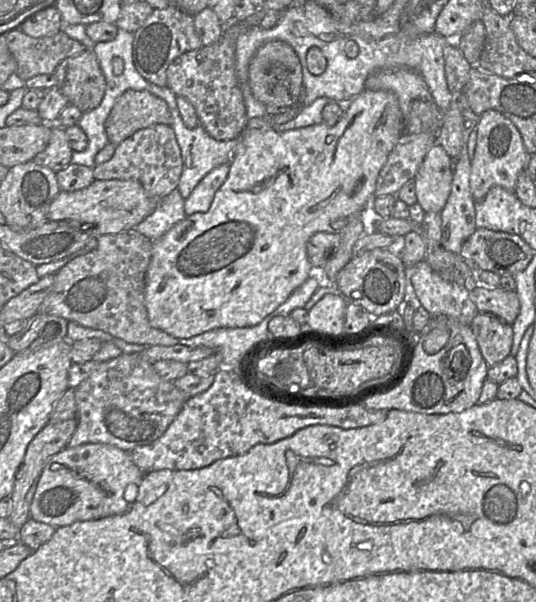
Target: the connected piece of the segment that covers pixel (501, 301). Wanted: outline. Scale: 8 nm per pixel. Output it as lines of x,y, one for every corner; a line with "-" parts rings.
477,285
470,294
479,312
493,314
507,324
512,325
520,313
520,301
515,291

